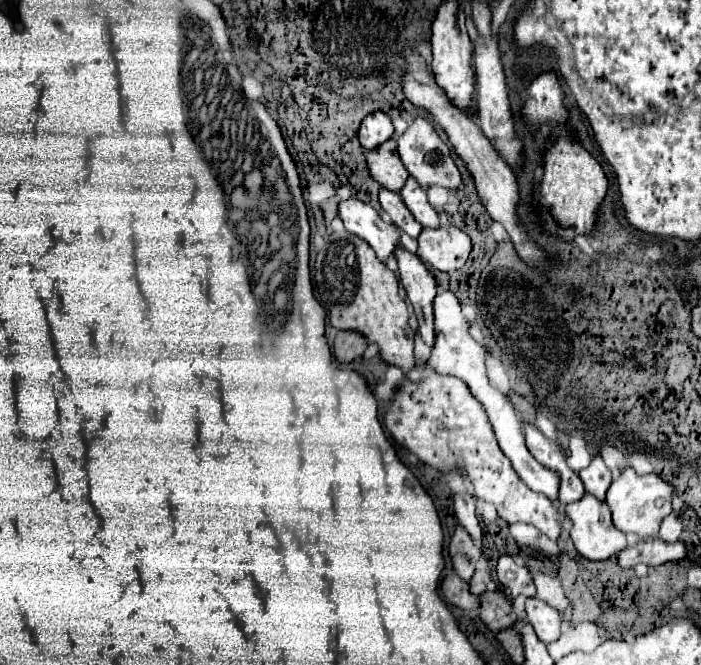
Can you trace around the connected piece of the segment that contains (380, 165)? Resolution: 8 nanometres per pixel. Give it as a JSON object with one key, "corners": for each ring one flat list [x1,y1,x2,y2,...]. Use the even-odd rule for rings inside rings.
{"corners":[[388,139,386,143,378,145,374,151,368,151,366,165,372,179,390,191,400,191,402,183,408,179,408,171,396,153,394,139]]}

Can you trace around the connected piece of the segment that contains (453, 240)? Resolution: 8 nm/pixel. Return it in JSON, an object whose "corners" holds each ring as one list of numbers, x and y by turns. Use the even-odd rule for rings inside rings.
{"corners":[[458,227,424,229,418,243,418,257,438,271,460,269,472,251,470,237]]}

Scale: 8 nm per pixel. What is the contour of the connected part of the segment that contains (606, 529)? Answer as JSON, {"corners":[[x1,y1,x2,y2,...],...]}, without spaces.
{"corners":[[584,493,582,499,566,505,566,515,572,519,572,541,578,549,578,553,586,559,592,561,604,561,610,559,612,555,620,553,626,547,626,537,622,531,618,531,610,519,610,509,606,505,606,501,596,499,590,493]]}

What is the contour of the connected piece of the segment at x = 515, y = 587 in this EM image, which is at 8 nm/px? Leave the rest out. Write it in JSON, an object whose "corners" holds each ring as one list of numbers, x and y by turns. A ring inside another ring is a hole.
{"corners":[[502,555,498,559,498,581,500,585,504,585,510,591,510,597,534,597,536,595,536,587,532,583,532,575,528,571,528,567,510,555]]}

